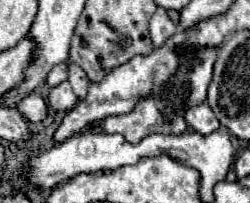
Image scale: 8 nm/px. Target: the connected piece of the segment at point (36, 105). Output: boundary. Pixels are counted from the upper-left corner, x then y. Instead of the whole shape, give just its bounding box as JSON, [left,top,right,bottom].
[17,93,49,123]

